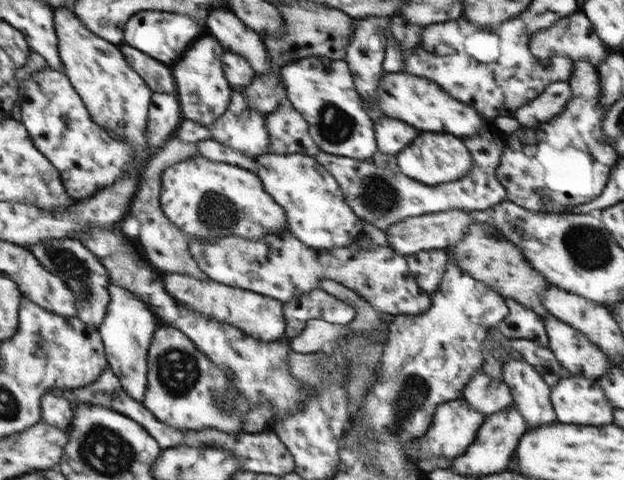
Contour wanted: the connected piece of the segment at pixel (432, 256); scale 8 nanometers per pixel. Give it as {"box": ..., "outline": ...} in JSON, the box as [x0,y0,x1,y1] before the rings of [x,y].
{"box":[409,249,447,293],"outline":[[[444,249],[423,250],[409,257],[409,269],[418,284],[433,293],[443,281],[447,269],[447,251]]]}

